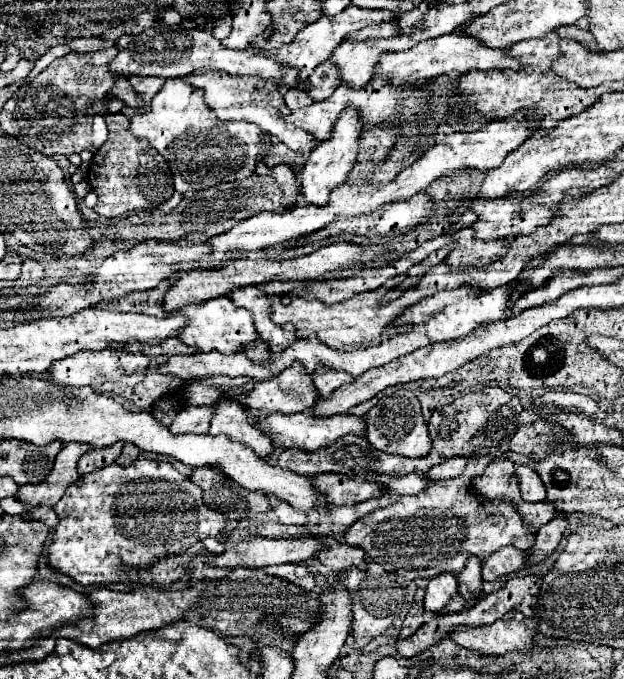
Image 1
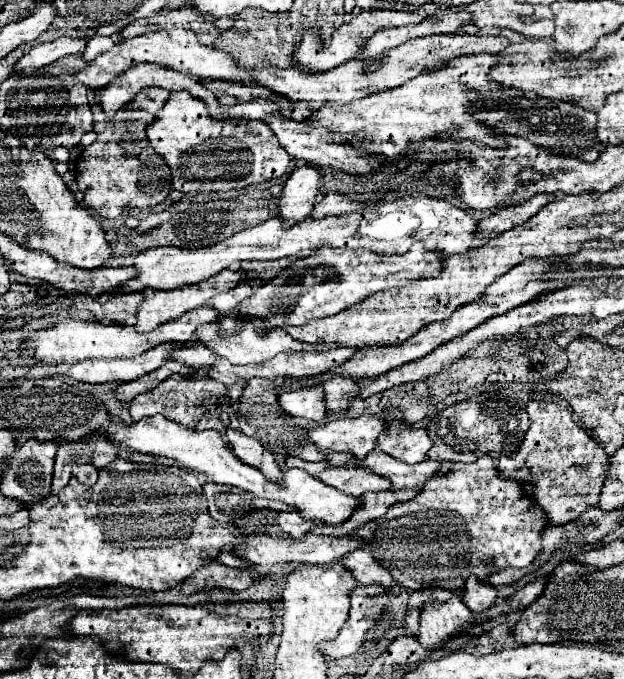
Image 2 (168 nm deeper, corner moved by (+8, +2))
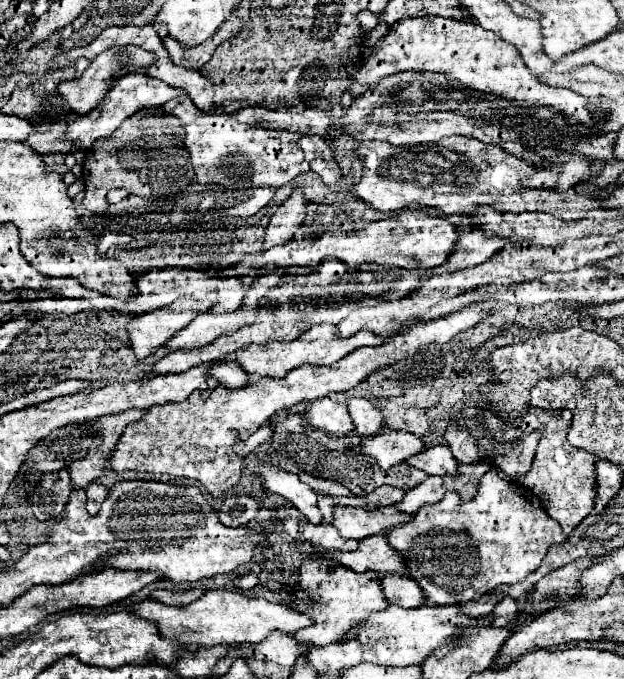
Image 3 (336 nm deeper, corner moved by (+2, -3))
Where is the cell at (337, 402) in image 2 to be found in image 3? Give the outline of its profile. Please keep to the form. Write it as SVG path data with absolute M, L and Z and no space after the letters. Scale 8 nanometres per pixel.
M353 397L353 399L347 399L347 407L349 407L351 419L355 423L359 437L379 435L387 427L385 417L381 415L381 411L371 401Z

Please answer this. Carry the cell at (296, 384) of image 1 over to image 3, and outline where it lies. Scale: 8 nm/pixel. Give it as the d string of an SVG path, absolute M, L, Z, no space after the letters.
M329 397L317 399L317 401L309 401L307 403L307 413L305 419L309 425L313 425L319 431L331 433L331 435L347 435L355 429L347 405L345 403L337 403Z

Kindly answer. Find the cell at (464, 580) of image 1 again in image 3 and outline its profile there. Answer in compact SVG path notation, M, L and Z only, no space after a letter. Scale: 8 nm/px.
M505 597L501 603L497 603L497 607L493 611L493 613L497 613L497 621L493 621L493 625L495 627L507 627L507 625L511 625L515 621L515 617L519 615L519 611L521 609L519 609L517 601L511 599L511 597Z

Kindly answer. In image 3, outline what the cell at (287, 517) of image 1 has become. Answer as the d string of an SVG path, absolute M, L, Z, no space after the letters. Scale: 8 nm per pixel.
M307 523L301 535L305 537L305 541L325 551L355 551L359 547L357 541L343 539L333 525L309 525Z

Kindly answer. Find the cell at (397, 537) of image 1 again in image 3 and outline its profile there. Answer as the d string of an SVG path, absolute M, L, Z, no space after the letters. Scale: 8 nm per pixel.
M493 467L481 479L477 497L473 501L461 503L457 493L447 493L439 503L425 505L421 513L415 513L409 525L401 525L401 529L387 533L387 539L399 553L405 553L405 557L409 557L409 577L421 585L429 601L427 605L449 605L477 601L481 595L491 593L497 585L523 581L529 573L537 571L547 549L551 545L567 541L567 535L563 533L561 525L545 513L537 495L529 493L529 489L521 485L519 493L513 493L509 477Z

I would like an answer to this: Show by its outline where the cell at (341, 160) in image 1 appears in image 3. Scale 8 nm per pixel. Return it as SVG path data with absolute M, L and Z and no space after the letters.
M297 187L291 197L273 213L269 225L267 225L267 233L265 233L265 241L263 241L263 249L271 249L275 245L285 245L297 227L303 225L305 219L305 199L303 199L303 191Z

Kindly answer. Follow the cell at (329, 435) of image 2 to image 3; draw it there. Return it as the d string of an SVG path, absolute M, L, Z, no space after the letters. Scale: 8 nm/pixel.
M385 429L383 433L361 441L361 453L373 457L381 469L389 469L421 451L425 451L423 439L407 431Z

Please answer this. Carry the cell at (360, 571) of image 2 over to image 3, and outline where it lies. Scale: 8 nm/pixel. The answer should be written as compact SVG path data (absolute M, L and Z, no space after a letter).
M385 575L381 579L381 583L383 583L383 591L385 591L385 597L389 603L395 603L405 609L415 609L425 603L425 595L423 595L421 587L409 577Z

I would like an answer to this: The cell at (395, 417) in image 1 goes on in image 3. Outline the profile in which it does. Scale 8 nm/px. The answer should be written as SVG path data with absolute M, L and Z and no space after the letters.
M445 445L427 447L425 453L409 457L407 463L413 465L415 469L425 471L427 475L451 475L451 477L459 475L459 463L451 455L451 449Z

